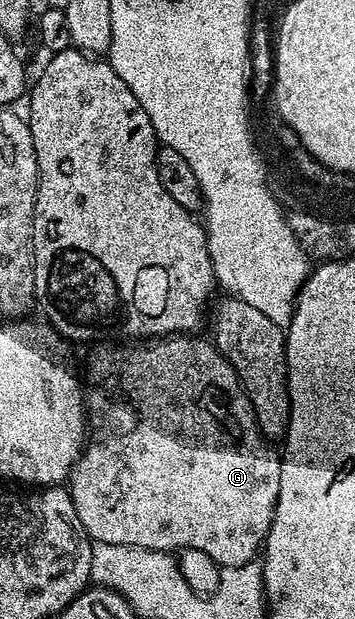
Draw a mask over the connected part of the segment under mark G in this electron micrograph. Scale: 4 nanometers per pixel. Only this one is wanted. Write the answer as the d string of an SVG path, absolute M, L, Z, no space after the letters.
M183 333L158 337L151 343L138 341L133 345L98 345L93 348L95 351L86 359L86 375L84 371L88 438L82 449L82 456L70 471L68 490L72 505L76 505L76 517L80 517L80 525L84 525L86 534L94 543L132 545L140 549L171 553L199 551L208 553L208 557L212 557L212 561L217 563L219 568L235 567L255 562L263 550L268 529L274 524L278 495L282 491L282 460L279 452L270 448L273 446L258 427L248 393L242 388L242 383L230 362L218 352L218 348L209 338L194 338L198 337Z

